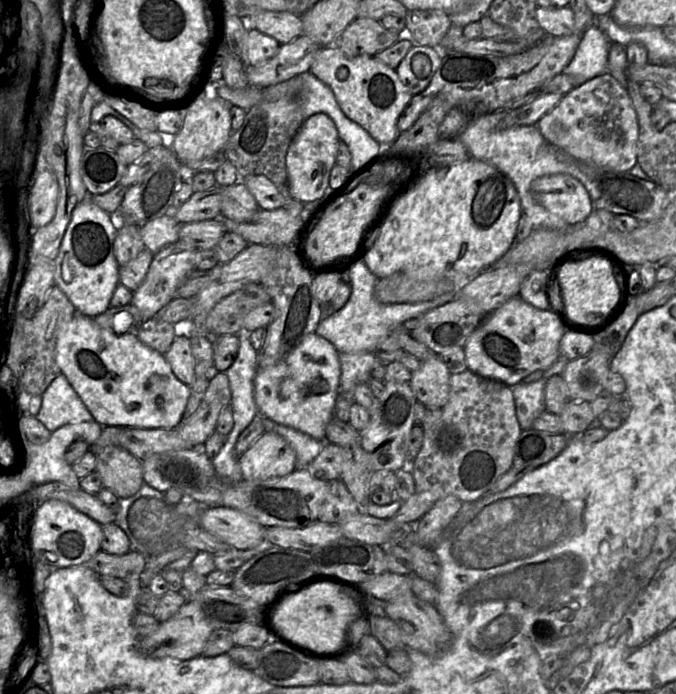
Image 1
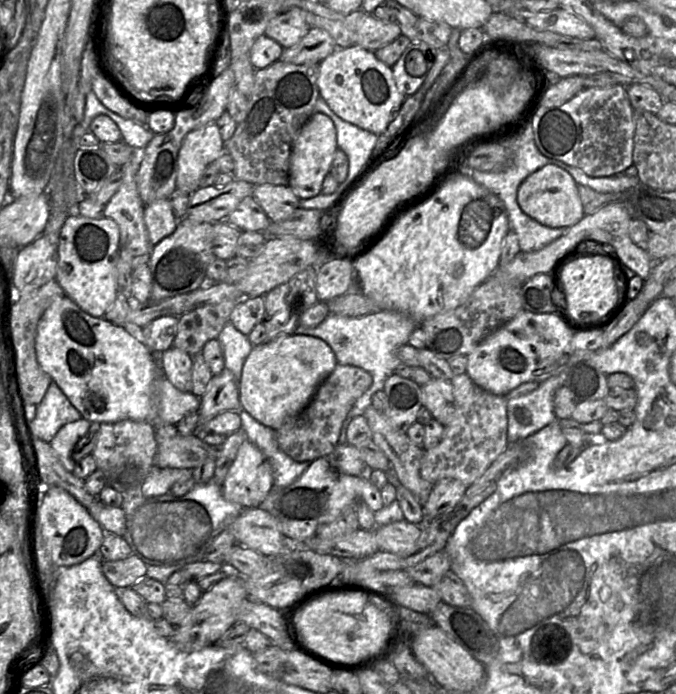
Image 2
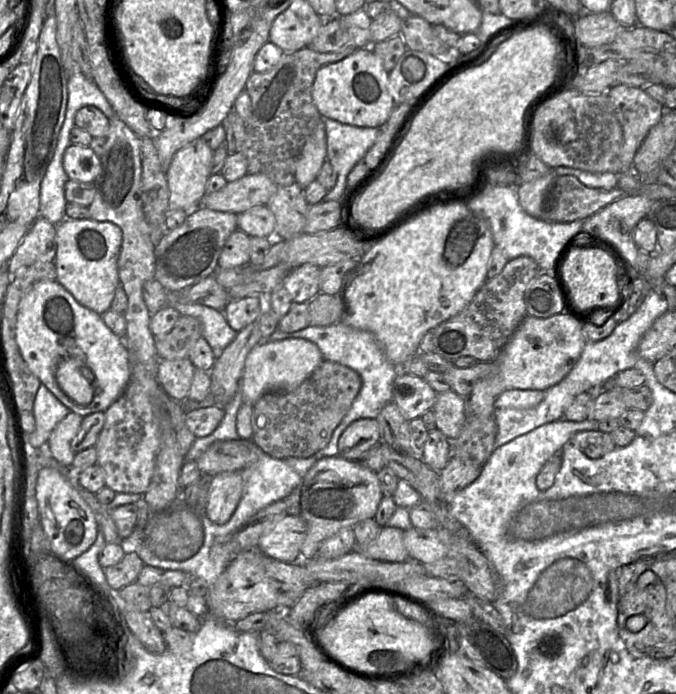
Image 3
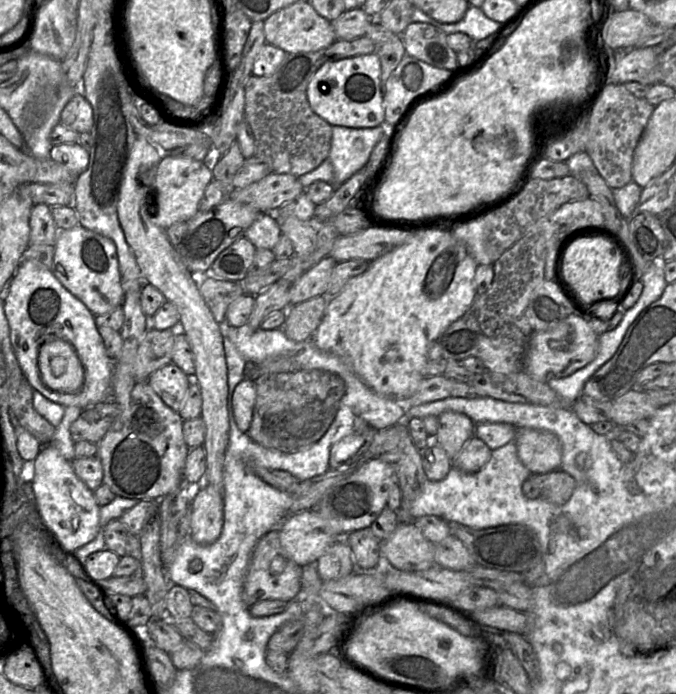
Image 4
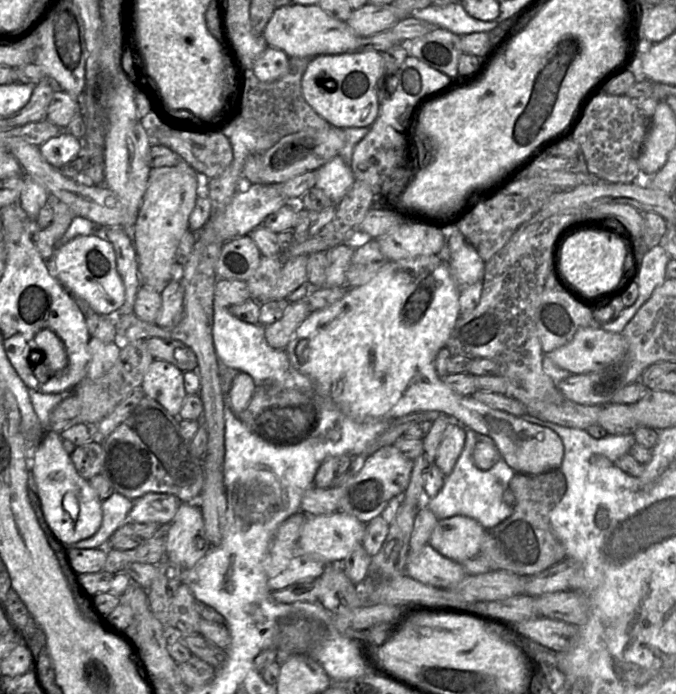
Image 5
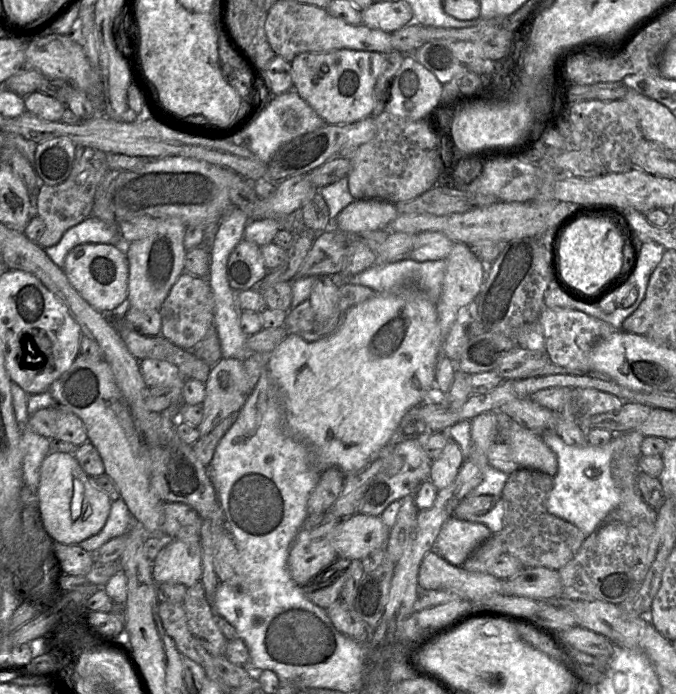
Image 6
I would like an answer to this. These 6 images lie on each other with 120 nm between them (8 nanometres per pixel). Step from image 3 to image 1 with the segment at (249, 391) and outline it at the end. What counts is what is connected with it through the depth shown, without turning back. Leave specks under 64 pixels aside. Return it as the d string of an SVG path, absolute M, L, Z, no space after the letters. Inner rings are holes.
M312 333L276 365L258 370L254 378L254 399L259 414L264 418L309 434L317 440L326 440L326 426L335 417L334 409L340 395L340 380L341 364L338 350L324 337Z

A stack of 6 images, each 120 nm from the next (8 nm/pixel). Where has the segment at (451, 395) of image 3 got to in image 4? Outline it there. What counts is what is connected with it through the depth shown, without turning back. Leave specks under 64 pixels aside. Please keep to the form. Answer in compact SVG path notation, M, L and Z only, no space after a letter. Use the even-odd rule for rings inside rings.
M452 411L444 412L437 418L438 418L438 422L439 422L439 428L438 428L437 435L435 437L435 443L437 443L441 448L444 449L447 456L452 461L452 467L453 467L453 460L455 459L455 457L459 454L459 452L467 444L467 442L474 436L474 430L475 430L476 425L465 414L452 412Z

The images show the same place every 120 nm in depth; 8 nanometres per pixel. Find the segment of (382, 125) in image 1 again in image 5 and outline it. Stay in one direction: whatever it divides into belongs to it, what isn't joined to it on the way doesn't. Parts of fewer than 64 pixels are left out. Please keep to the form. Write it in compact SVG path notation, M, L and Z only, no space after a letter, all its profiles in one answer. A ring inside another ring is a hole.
M377 51L318 55L303 74L303 96L314 111L332 126L370 127L379 117L376 84L382 75L382 62L382 55Z

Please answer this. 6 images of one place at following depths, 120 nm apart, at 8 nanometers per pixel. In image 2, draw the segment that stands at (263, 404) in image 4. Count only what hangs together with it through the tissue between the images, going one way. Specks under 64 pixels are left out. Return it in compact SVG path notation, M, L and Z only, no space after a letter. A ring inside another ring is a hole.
M338 363L318 387L307 407L275 430L279 448L297 462L312 462L327 457L338 445L342 423L372 380L371 374L364 369Z

